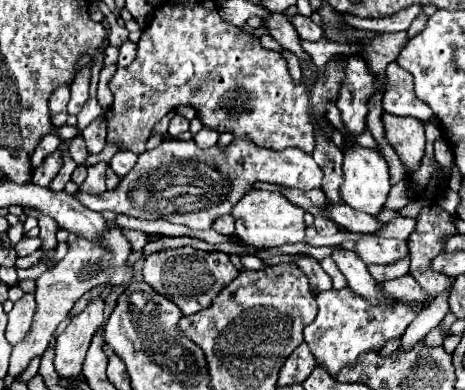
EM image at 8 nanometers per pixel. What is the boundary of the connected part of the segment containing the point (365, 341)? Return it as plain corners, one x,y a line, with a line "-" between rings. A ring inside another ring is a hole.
350,288
328,290
316,296
320,312
316,320
304,328
304,342
328,372
336,374
344,366
356,364
356,358
368,350
380,350
390,338
400,338
406,326
424,310
420,302
396,302
394,306
372,306

